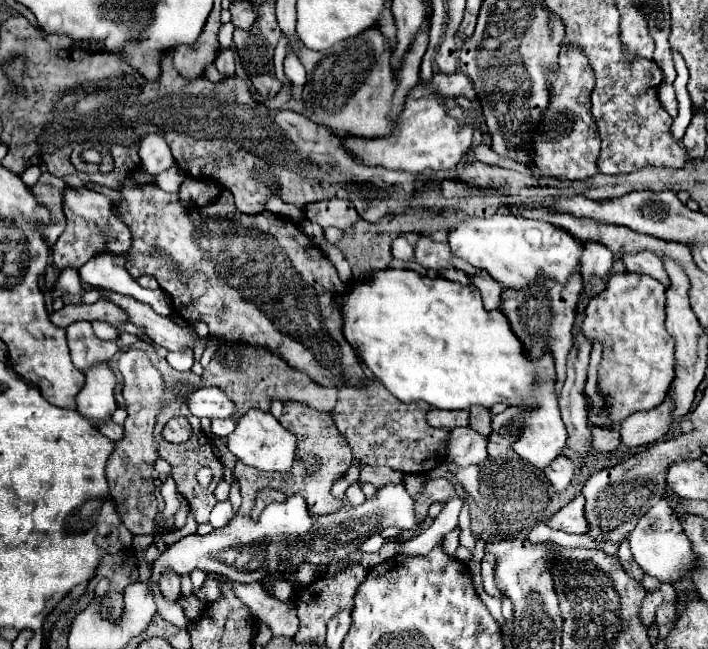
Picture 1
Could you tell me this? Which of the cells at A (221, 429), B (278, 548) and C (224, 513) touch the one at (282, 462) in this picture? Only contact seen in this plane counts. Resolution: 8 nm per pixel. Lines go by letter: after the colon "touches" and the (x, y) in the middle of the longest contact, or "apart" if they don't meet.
A: touches (233, 430)
B: apart
C: apart

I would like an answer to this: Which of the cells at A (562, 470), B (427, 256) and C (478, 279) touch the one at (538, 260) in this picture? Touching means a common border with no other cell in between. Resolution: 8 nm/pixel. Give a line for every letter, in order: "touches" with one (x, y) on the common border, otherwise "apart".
A: apart
B: touches (449, 248)
C: touches (491, 276)

